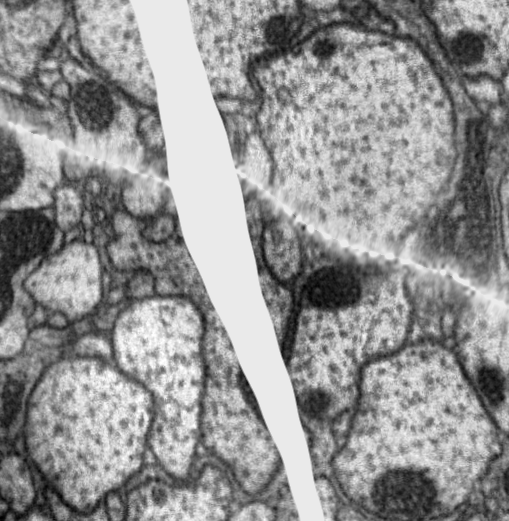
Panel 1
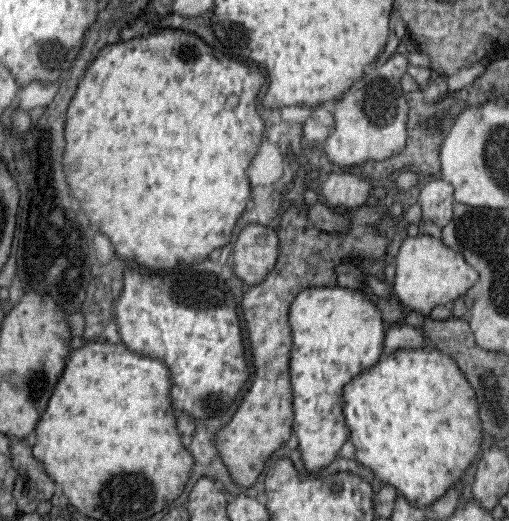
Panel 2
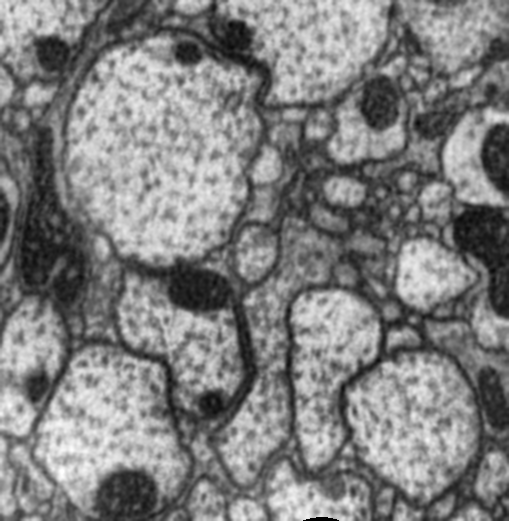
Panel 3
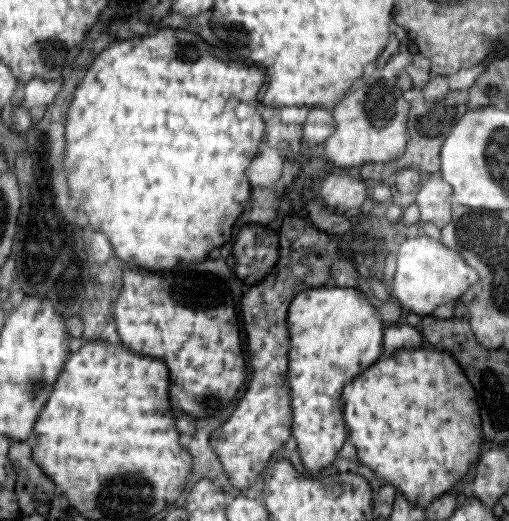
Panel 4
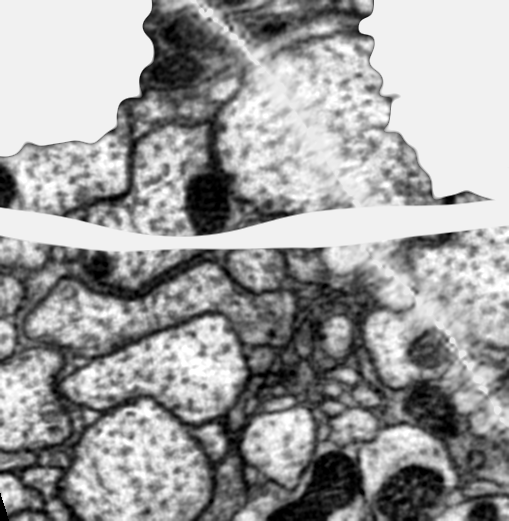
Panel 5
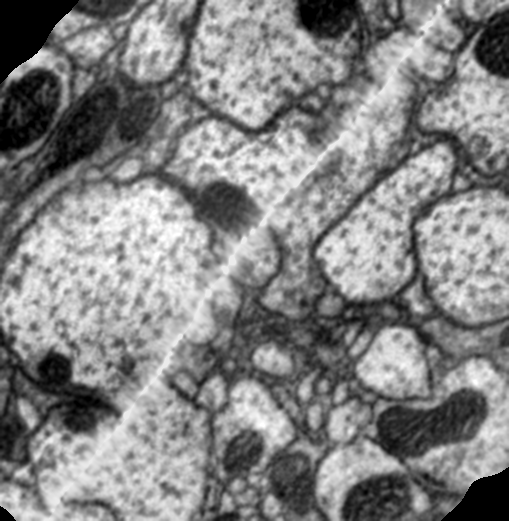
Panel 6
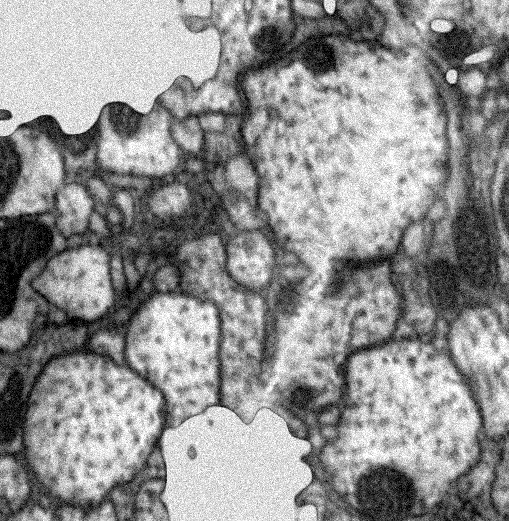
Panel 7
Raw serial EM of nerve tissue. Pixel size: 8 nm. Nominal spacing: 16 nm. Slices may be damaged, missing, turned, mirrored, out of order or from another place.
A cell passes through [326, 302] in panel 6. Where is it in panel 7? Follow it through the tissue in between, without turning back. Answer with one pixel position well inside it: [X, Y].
[168, 277]

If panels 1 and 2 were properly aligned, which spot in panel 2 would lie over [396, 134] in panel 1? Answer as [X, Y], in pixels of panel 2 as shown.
[118, 140]

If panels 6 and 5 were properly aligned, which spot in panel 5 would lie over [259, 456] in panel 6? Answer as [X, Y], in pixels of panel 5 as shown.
[427, 367]

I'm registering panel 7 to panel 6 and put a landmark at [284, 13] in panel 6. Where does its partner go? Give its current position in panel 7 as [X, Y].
[411, 461]

